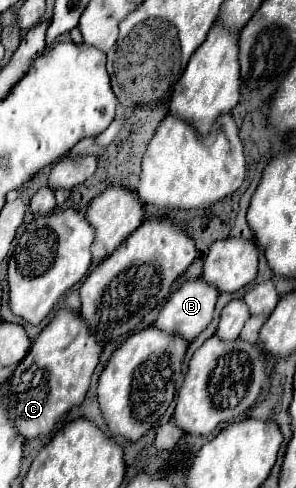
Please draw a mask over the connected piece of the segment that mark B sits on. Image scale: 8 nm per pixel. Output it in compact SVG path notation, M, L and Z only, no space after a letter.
M202 278L188 280L172 292L154 324L164 332L180 334L192 342L212 322L216 298L216 286L210 286Z

